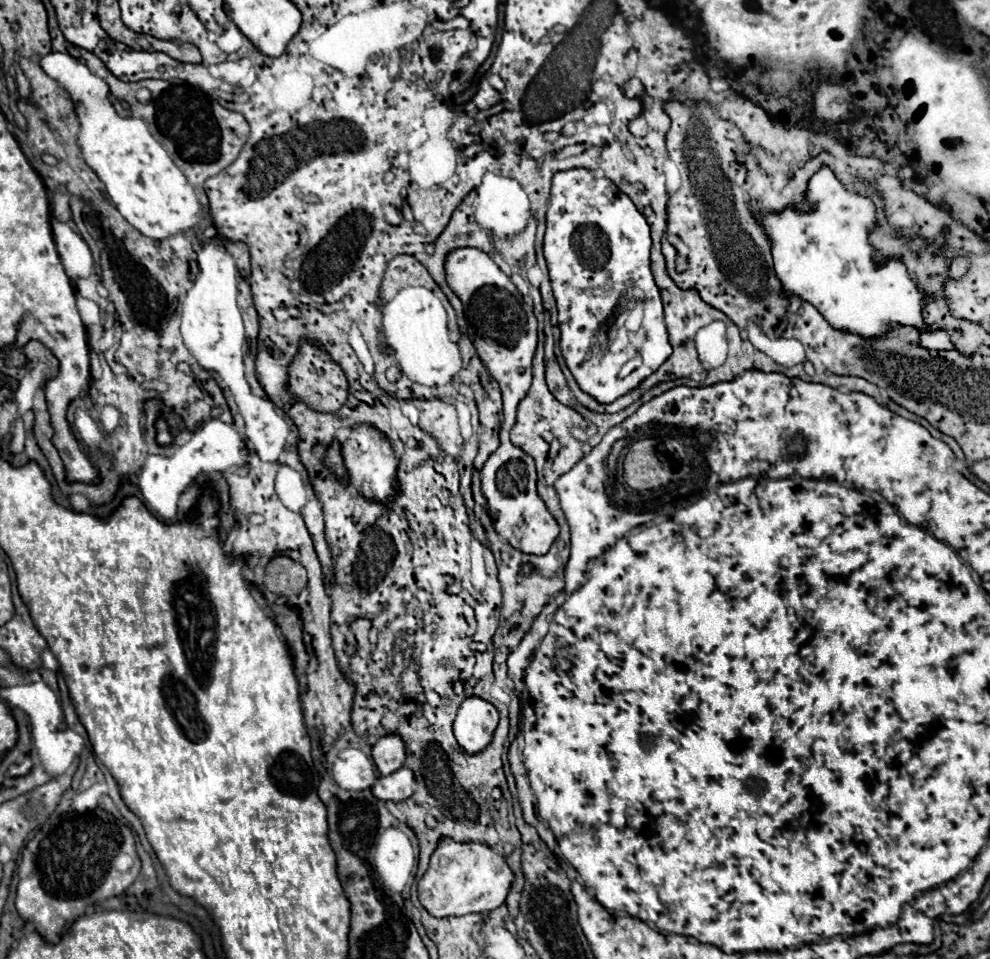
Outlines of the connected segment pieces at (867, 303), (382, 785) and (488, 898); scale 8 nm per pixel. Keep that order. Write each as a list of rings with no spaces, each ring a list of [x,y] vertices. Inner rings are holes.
[[[822,167],[808,185],[808,199],[816,203],[816,211],[798,213],[792,207],[782,213],[772,213],[762,219],[766,233],[772,239],[774,269],[784,285],[784,295],[798,295],[812,303],[824,319],[836,327],[862,337],[882,335],[890,323],[916,325],[920,329],[920,345],[928,349],[952,349],[952,341],[944,331],[926,331],[922,321],[922,293],[916,289],[906,273],[906,267],[898,259],[890,259],[884,265],[872,261],[872,247],[868,243],[868,231],[874,227],[874,203],[866,197],[848,193],[828,167]]]
[[[400,767],[398,771],[378,777],[376,785],[372,787],[372,795],[382,801],[404,801],[414,793],[414,773],[408,767]]]
[[[450,837],[440,839],[430,857],[428,871],[418,883],[418,899],[432,917],[490,913],[506,901],[514,873],[506,859],[480,841],[460,843]]]

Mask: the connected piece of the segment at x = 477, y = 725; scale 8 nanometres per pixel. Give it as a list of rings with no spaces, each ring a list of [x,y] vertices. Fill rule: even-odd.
[[[466,697],[458,707],[454,735],[466,753],[480,753],[492,741],[498,725],[498,711],[480,697]]]

